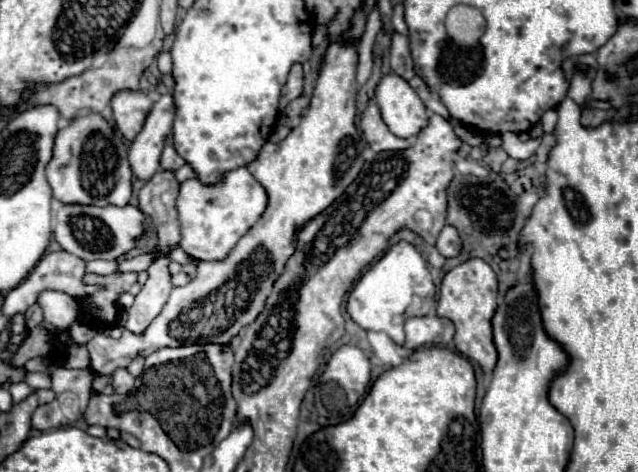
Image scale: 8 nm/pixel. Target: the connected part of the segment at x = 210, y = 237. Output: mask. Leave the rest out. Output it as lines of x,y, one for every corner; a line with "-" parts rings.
244,167
224,173
214,185
204,185
200,179
188,179
182,183
176,203
182,225
180,247
200,261
224,261
240,237
244,237
262,217
266,205
266,189

